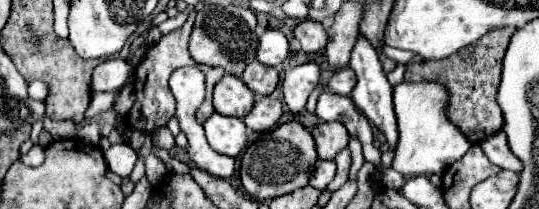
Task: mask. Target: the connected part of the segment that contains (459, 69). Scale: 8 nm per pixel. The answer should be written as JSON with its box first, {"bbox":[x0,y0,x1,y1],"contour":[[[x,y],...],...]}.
{"bbox":[405,28,513,144],"contour":[[[501,28],[495,32],[489,32],[487,36],[479,38],[475,44],[443,58],[443,60],[429,60],[429,62],[409,62],[405,80],[409,82],[421,82],[421,80],[437,80],[449,90],[449,106],[447,116],[449,120],[459,126],[459,130],[473,142],[479,144],[489,134],[501,130],[503,116],[501,108],[495,100],[499,78],[501,78],[501,62],[505,56],[505,50],[509,46],[509,40],[513,36],[513,28]]]}

